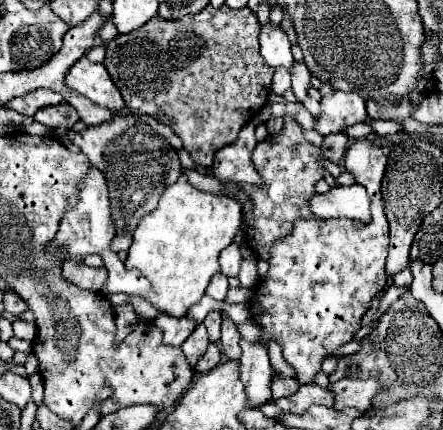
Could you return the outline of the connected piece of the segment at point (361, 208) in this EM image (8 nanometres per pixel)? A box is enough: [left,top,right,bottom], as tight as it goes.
[311,184,371,224]

